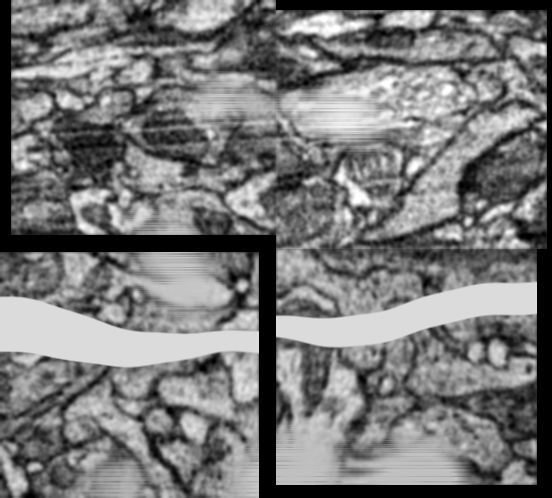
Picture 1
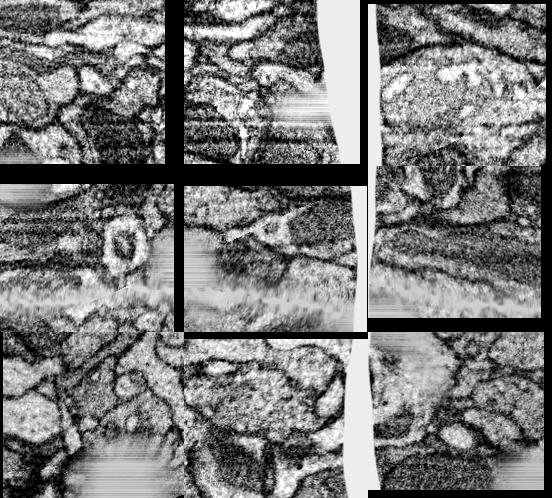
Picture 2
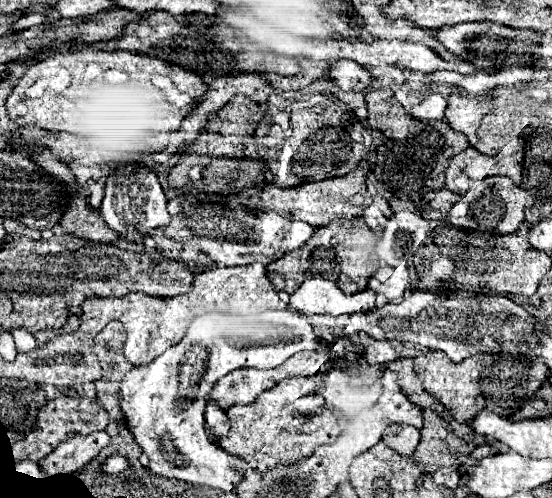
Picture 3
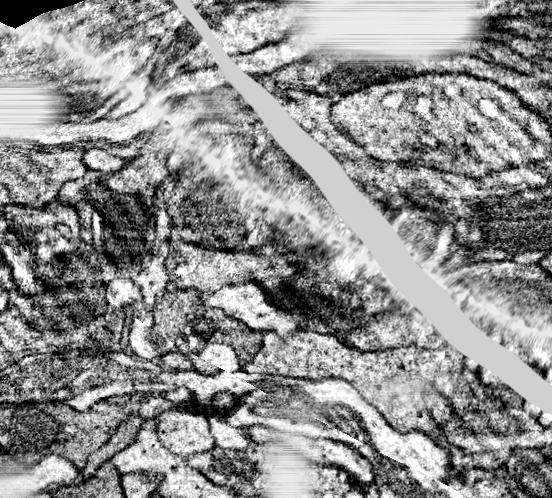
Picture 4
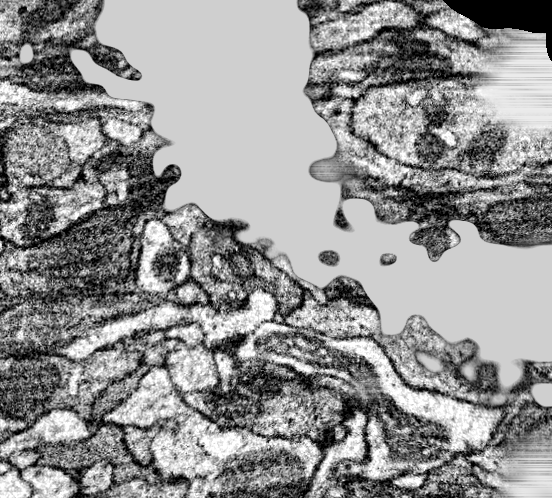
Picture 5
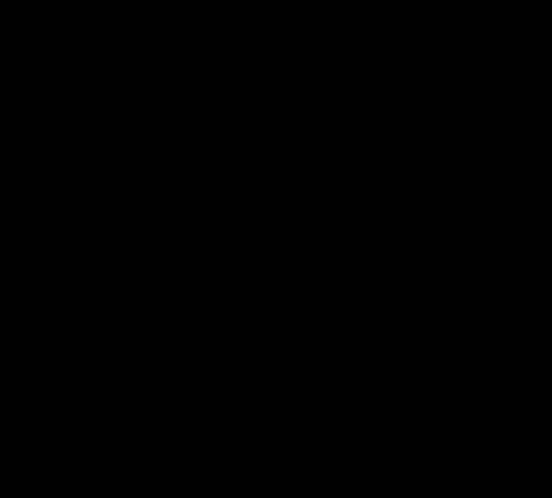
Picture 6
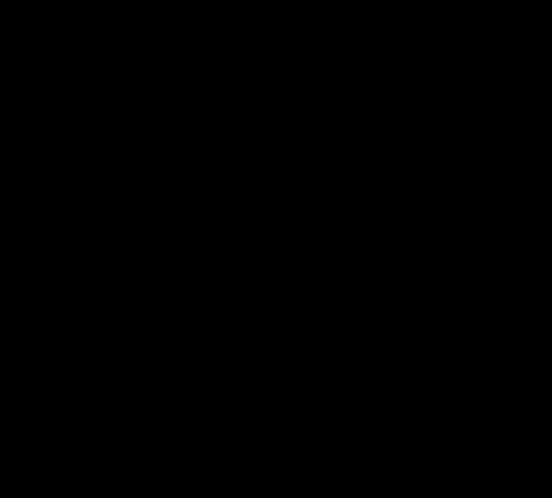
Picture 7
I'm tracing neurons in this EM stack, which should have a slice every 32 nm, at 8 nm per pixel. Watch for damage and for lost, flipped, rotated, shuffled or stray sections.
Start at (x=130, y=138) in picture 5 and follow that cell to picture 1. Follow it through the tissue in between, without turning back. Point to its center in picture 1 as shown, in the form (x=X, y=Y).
(x=68, y=100)

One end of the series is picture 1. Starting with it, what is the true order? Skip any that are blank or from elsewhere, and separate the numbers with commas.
1, 2, 3, 4, 5

